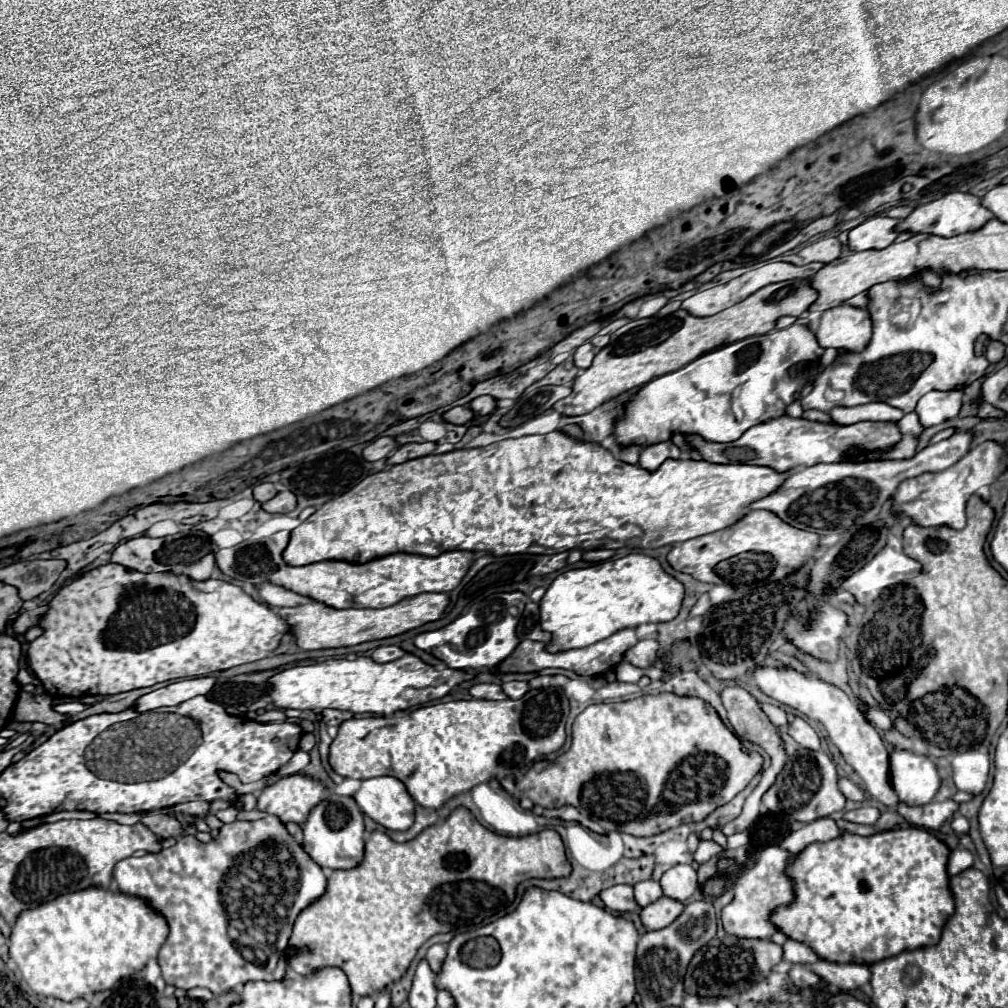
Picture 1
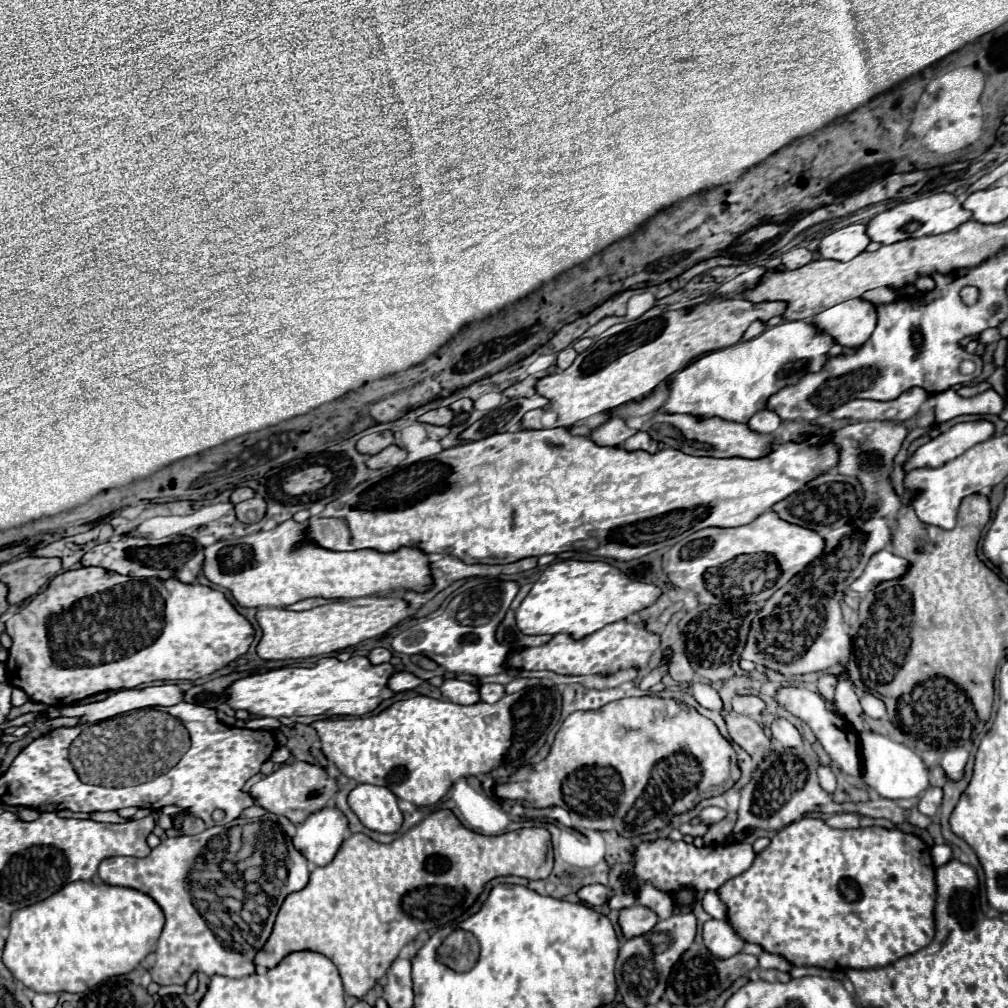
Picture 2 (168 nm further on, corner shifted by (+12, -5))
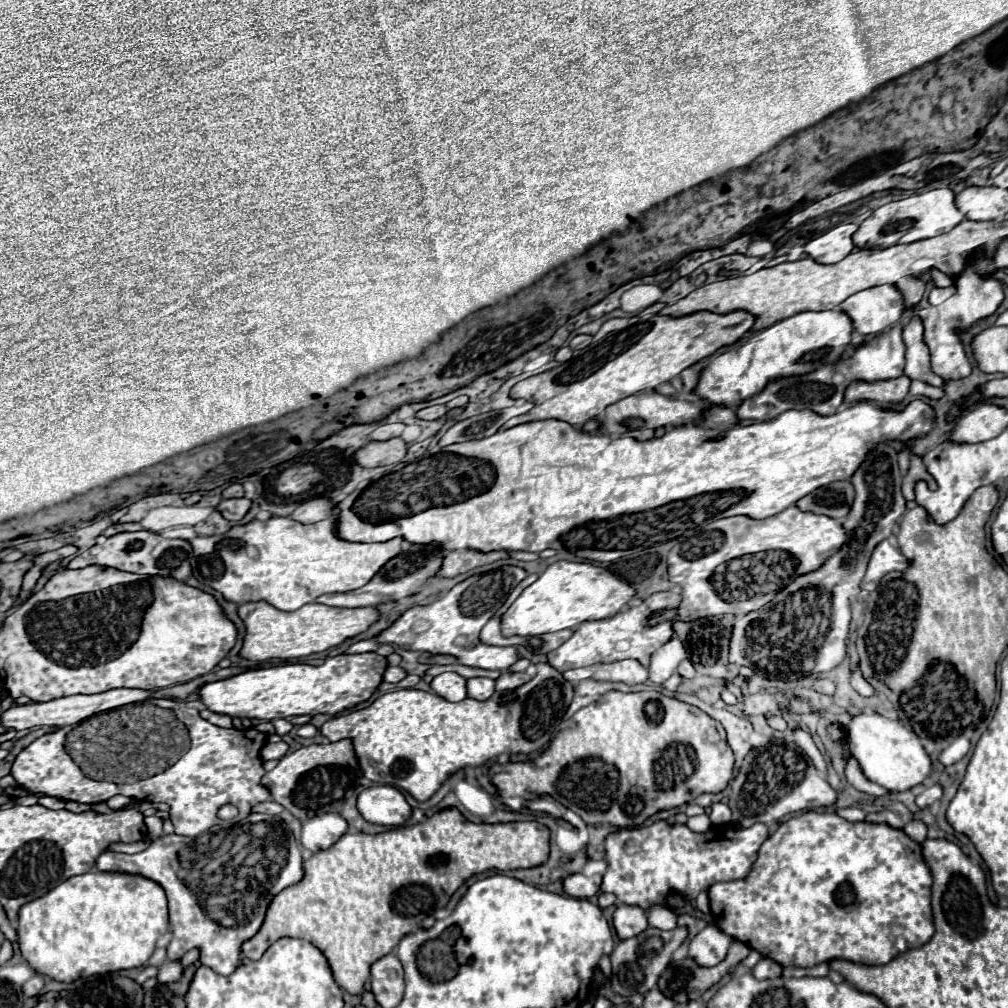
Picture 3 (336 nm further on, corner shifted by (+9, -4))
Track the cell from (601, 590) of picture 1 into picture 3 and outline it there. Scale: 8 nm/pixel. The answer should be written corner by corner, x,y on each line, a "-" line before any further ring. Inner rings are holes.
553,562
523,594
511,604
501,618
501,630
505,636
539,636
565,628
575,628
585,620
605,620
621,612
623,606
637,592
613,572
593,566
591,562

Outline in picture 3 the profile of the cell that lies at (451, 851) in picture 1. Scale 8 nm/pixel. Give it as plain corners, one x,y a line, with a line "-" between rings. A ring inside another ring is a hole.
447,808
447,810
441,810
437,814
433,814
431,818
427,818
425,822
419,822
419,824
413,824
413,826
401,826
401,828
393,828
393,830
387,830
383,834
363,834
363,832
347,832
345,836
339,838
339,842
335,846
331,846
329,850
323,850
323,852
317,852
313,854
309,860
303,862
305,866
305,876
299,884
293,884
289,888
285,888
281,894
277,894
273,898
273,902
269,904
269,910
267,910
267,916
265,916
265,922
261,926
261,930
249,940
243,944
243,956
247,956
249,960
259,960
263,956
263,952
269,948
269,944
277,942
279,938
283,936
295,936
295,938
301,938
301,940
307,940
311,942
313,946
317,946
325,958
329,960
329,966
335,974
335,980
337,984
347,990
349,994
361,994
363,992
363,986
365,982
369,980
371,976
371,964
387,954
393,952
395,944
399,944
399,940
407,934
411,934
411,930
423,922
435,908
445,908
451,900
451,896
475,874
481,874
481,872
487,872
487,870
493,870
493,868
509,868
509,870
517,870
517,868
535,868
539,864
545,864
547,858
549,858
549,828
539,824
539,822
509,822
509,824
473,824
469,820
465,820
461,816
461,812
457,808

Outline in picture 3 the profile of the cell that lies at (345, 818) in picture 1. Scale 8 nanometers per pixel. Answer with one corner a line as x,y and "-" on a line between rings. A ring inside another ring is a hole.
327,812
321,816
313,816
311,820
303,822
301,832
301,846
309,852
321,852
331,848
345,832
349,830
349,824
345,818
337,812

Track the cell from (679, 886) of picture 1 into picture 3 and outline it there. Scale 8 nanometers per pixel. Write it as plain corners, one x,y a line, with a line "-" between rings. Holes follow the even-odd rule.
653,904
647,914
649,914
649,924
659,930
673,930
677,926
677,914
663,904

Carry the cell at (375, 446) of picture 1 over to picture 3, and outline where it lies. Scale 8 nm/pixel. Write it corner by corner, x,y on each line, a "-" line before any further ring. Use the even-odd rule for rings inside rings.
381,424
377,426
373,432
371,432
371,440
377,440
377,442
385,442
385,440
391,440
391,438
397,438
401,436
405,424

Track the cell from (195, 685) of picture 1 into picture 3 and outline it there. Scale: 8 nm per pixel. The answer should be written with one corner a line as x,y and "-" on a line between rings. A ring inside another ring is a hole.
119,688
119,690
107,690
101,694
89,694
89,696
67,696
67,698
59,698
59,700
49,700
49,702
31,702
27,706
13,706
7,712
1,714
1,724
5,728
13,728
13,730
27,730
27,728
35,728
35,726
75,726
95,714
113,710
113,708
121,708
127,704
137,704
143,700
151,698
151,690
139,690
139,688

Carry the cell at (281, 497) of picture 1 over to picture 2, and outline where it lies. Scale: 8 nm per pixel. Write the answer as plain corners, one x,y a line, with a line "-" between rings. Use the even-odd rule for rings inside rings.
256,495
256,497
248,499
248,501
236,503
234,511
236,511
236,519
238,521
242,521
242,523
256,523
266,513
266,501

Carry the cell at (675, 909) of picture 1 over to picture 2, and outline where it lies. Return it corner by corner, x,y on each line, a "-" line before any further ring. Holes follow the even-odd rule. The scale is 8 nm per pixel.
632,905
632,907
620,909
620,915
618,915
618,925
626,939
648,933
656,923
658,923
656,913
642,905

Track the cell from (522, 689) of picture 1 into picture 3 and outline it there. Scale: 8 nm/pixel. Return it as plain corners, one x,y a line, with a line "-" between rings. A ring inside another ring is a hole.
471,678
467,680
467,694
475,700
489,700
495,692
495,680
489,678

